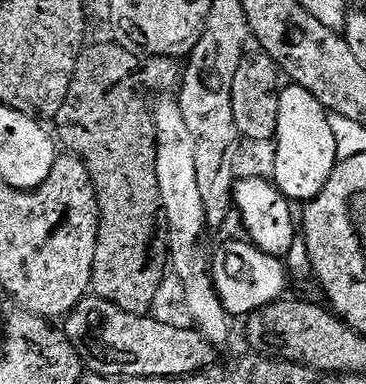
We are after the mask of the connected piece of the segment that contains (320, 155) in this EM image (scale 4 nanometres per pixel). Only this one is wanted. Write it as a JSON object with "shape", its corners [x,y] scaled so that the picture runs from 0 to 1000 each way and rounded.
{"shape":[[[790,219],[768,234],[754,380],[757,393],[740,401],[751,417],[751,448],[740,466],[746,482],[792,529],[842,531],[852,516],[872,510],[926,414],[899,297],[888,276],[839,240],[839,229]]]}

